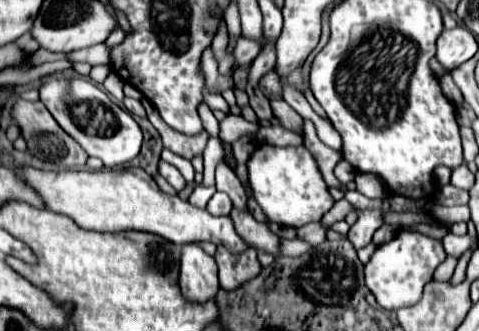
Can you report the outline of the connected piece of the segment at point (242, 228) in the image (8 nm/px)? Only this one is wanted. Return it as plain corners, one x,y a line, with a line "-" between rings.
230,211
230,219
236,227
236,233
242,237
246,245
252,243
252,247
258,247
260,251
270,251
278,257
278,235
270,231
268,225
258,223
250,211

